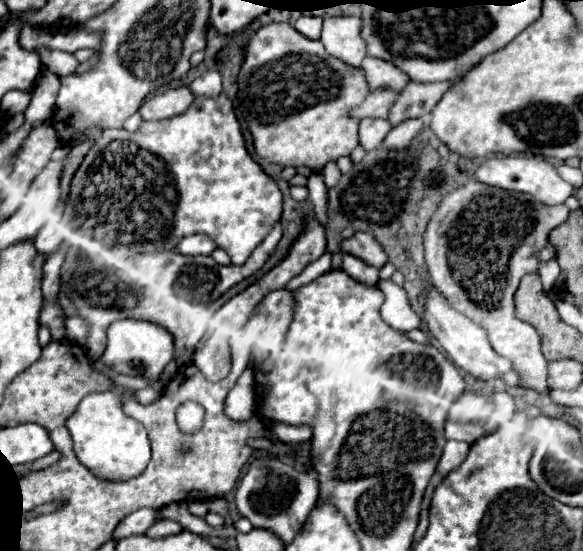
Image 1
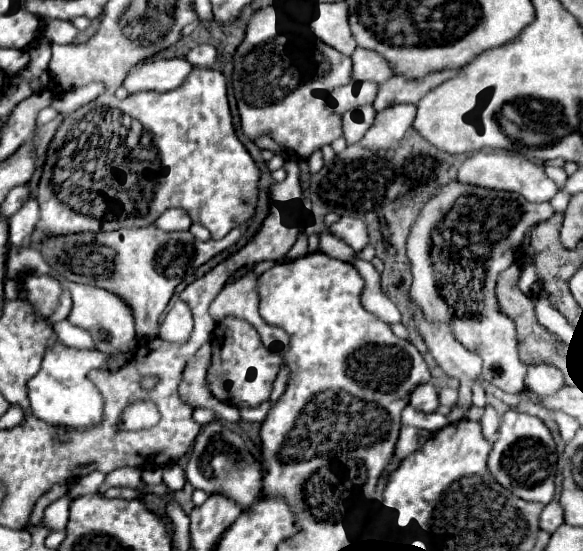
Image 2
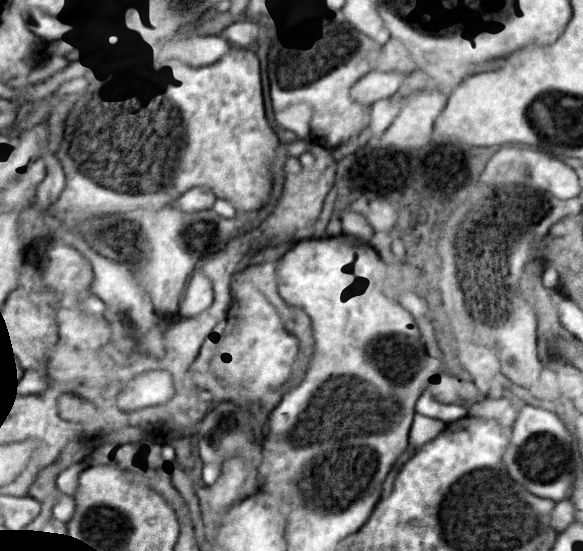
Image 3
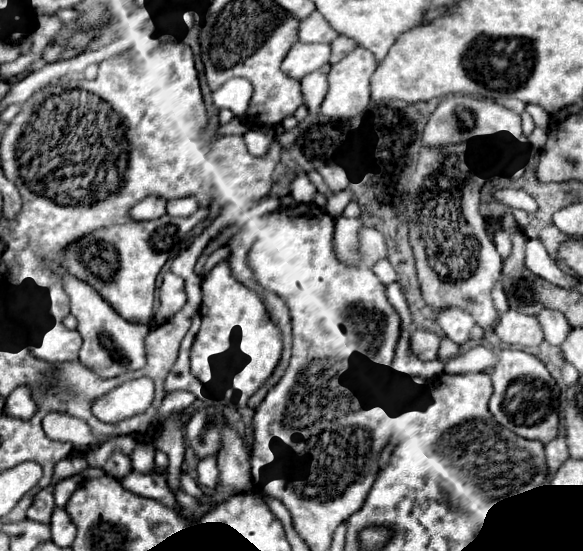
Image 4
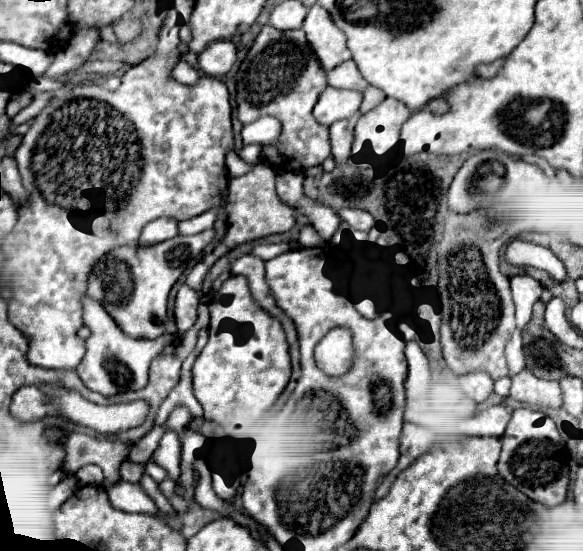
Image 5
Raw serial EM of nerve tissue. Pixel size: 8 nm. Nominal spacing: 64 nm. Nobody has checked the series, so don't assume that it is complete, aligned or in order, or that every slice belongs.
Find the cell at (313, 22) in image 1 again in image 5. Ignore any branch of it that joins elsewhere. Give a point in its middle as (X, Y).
(289, 15)

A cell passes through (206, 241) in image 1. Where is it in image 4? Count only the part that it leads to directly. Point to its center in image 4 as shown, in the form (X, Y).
(153, 207)

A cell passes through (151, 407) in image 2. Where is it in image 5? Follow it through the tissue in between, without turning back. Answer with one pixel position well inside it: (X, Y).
(30, 403)

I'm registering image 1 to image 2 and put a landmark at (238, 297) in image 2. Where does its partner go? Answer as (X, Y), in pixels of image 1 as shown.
(262, 319)

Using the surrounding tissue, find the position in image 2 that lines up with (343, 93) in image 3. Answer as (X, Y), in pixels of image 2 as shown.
(311, 108)

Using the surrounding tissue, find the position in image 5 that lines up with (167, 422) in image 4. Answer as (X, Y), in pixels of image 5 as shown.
(165, 441)

